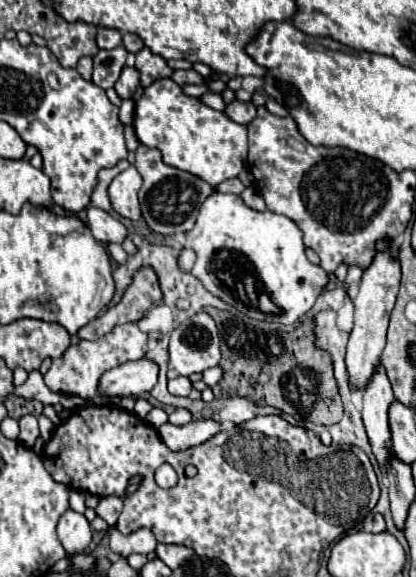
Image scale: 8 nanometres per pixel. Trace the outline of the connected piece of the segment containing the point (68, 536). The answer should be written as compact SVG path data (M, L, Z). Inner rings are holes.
M68 509L58 521L58 539L66 549L66 557L80 555L92 541L92 529L84 515Z

